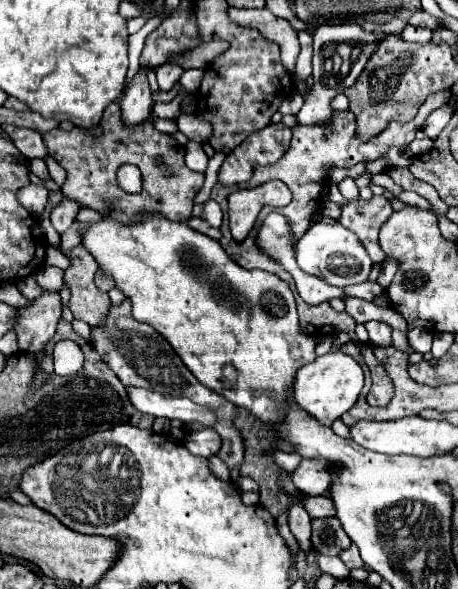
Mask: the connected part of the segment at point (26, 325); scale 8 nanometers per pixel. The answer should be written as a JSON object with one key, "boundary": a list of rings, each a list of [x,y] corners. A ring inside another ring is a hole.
{"boundary":[[[43,292],[31,306],[17,308],[17,328],[19,348],[37,358],[43,356],[45,344],[53,338],[57,322],[61,320],[61,296],[59,292]]]}

